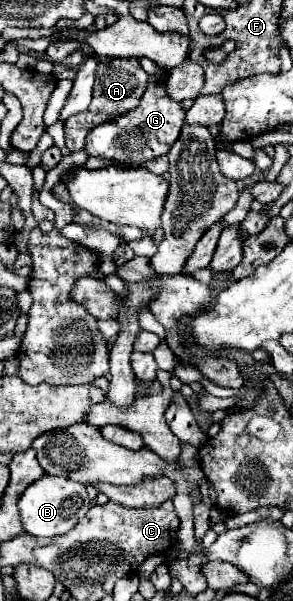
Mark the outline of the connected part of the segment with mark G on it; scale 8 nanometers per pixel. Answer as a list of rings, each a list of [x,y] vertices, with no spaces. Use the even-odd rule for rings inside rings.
[[[167,69],[161,71],[161,75],[149,75],[147,91],[137,109],[119,117],[119,121],[107,121],[103,125],[97,125],[87,135],[85,151],[89,151],[89,155],[103,155],[115,159],[115,163],[123,167],[139,167],[143,161],[169,153],[185,123],[185,109],[181,101],[167,95]]]

